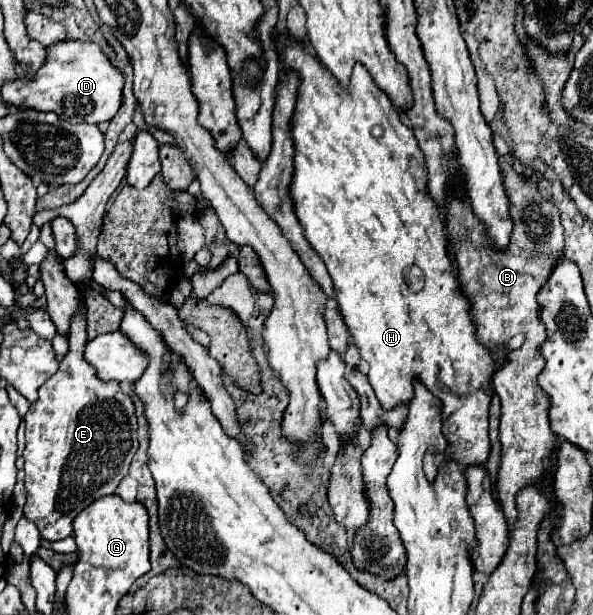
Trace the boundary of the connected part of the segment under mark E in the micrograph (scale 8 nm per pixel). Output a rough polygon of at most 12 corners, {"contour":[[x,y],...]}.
{"contour":[[87,321],[25,415],[23,515],[47,541],[115,493],[133,399],[85,361]]}

